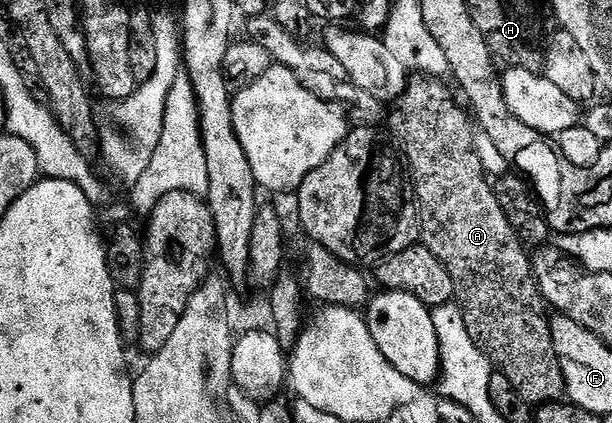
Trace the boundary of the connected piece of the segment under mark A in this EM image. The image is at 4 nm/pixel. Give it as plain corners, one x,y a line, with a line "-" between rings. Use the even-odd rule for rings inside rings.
416,74
409,79
408,84
404,87
404,92
402,95
398,97
397,100
394,101
394,107
396,108
393,110
393,112
390,112
390,118
392,114
392,128
390,127
390,132
393,137
401,145
404,144
412,144
412,156
413,160
410,160
410,180
411,183
414,185
414,195
416,198
416,202
418,205
418,228
419,228
419,239
422,241
425,248
428,248
430,250
430,254
434,254
434,258
438,258
438,262
442,262
442,266
446,266
446,274
450,274
450,278
454,282
454,290
456,291
456,295
454,297
455,303
458,305
461,312
464,313
464,321
466,322
466,330
470,330
470,338
474,338
474,342
478,345
479,348
482,349
484,353
487,354
488,360
491,362
493,369
497,372
501,372
502,374
506,374
506,378
510,378
510,382
514,385
514,390
518,390
518,394
522,397
522,399
525,400
527,404
533,405
533,406
541,406
545,404
554,404
560,401
563,401
565,399
566,393
564,391
564,375
562,374
562,366
560,365
560,359
558,358
558,354
554,350
554,342
552,341
552,322
550,319
550,309
544,299
543,294
540,292
540,285
534,275
534,264
533,261
530,259
528,260
528,253
529,249
526,247
526,245
523,243
523,241
520,240
519,235
515,232
515,230
512,228
510,222
507,220
506,214
503,212
503,210
499,206
498,198
495,196
493,192
493,185
490,183
489,177
486,175
484,168
482,166
482,162
479,160
479,154
476,152
476,145
473,143
474,140
474,131
472,132
472,128
470,125
468,125
468,120
470,122
470,116
467,111
463,108
459,108
458,105
456,105
456,100
454,97
452,97
452,92
450,89
447,88
446,85
442,84
444,82
441,82
437,77
435,76
427,76
427,75
421,75

